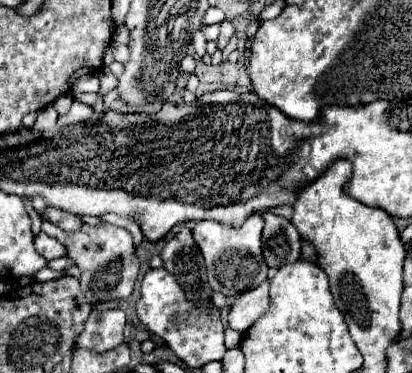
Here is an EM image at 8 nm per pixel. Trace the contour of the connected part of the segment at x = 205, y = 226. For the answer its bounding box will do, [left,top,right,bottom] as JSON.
[193,215,267,297]

